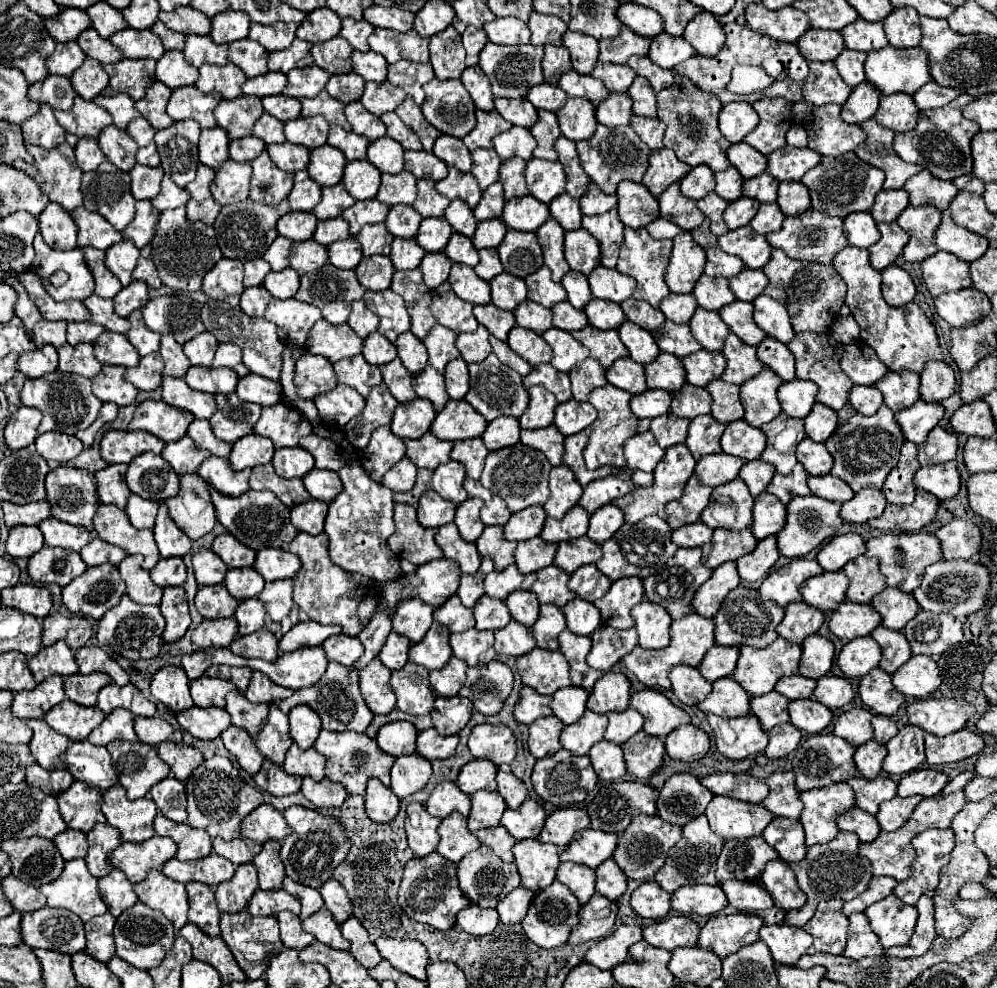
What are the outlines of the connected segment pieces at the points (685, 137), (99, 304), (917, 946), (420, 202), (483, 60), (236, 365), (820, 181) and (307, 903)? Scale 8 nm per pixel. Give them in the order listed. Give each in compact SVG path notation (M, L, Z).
M674 73L674 85L658 93L658 117L666 123L664 147L672 147L676 157L690 167L706 163L712 171L728 169L730 161L726 157L726 149L730 147L730 141L718 129L720 109L722 103L718 103L714 95L698 91L688 79L680 79L680 75Z
M90 295L84 305L88 307L90 315L92 315L92 323L104 325L108 331L116 331L116 333L126 333L130 329L130 321L124 317L118 317L114 313L114 305L112 299L102 299L98 295Z
M922 895L922 899L918 899L916 903L918 909L918 923L916 923L916 931L912 935L912 939L904 945L904 947L890 947L886 953L890 957L920 957L924 955L934 937L934 901L928 895Z
M422 179L418 181L418 197L414 201L414 209L422 215L422 217L442 217L446 207L450 205L450 199L446 199L444 195L440 195L434 187L434 181Z
M488 43L480 53L480 63L478 65L488 75L494 97L526 97L530 87L534 87L538 83L544 83L542 55L544 55L544 49L534 47L534 45L504 47L504 45Z
M220 343L218 345L212 367L230 367L240 377L244 377L244 375L250 373L250 369L242 363L242 349L236 347L236 345L226 345L226 343Z
M846 153L840 157L822 157L818 167L810 169L802 177L802 183L810 189L814 209L822 211L824 215L834 215L844 219L852 211L868 211L874 205L874 199L882 189L884 175L876 167L862 163L856 157L856 153Z
M284 877L282 889L284 889L284 891L288 891L290 895L294 895L294 897L298 897L298 899L300 899L300 903L302 903L300 919L310 917L312 913L316 913L316 911L324 905L324 901L322 901L322 897L320 897L320 893L318 893L316 889L306 887L306 885L300 885L300 883L294 883L294 881L292 881L292 879L288 879L288 877Z

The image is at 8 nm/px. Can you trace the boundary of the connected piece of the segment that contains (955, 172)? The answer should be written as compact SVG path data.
M968 93L958 95L950 105L944 109L930 109L920 111L918 125L910 133L896 133L894 137L894 151L900 159L908 163L918 163L924 169L928 169L938 179L956 179L960 175L972 173L972 155L970 155L970 141L980 131L976 123L970 123L964 119L962 109L972 101Z

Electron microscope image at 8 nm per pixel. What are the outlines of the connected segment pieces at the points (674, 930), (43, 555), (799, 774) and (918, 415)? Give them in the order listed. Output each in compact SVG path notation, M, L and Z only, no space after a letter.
M672 915L650 927L644 927L644 941L660 949L674 951L676 947L696 945L698 933L700 927L696 921L686 915Z
M44 545L38 553L28 559L28 575L36 583L58 583L68 585L72 579L86 571L86 563L76 551Z
M834 733L808 737L796 749L794 759L792 759L792 771L796 775L798 791L808 791L808 789L814 789L814 787L828 787L832 783L852 779L856 775L856 765L854 765L852 755L854 755L854 747Z
M916 401L912 407L898 411L896 421L900 423L906 441L920 445L926 441L930 429L934 429L938 425L942 415L944 415L944 407L940 403Z

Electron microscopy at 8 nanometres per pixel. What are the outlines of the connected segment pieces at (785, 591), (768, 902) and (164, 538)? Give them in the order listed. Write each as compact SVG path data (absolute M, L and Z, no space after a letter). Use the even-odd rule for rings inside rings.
M794 559L792 563L772 571L764 583L760 585L760 593L764 595L764 599L772 599L776 601L780 607L786 607L792 601L802 599L800 595L800 585L814 577L820 575L824 569L818 565L818 561L810 561L810 559Z
M724 881L722 883L722 891L728 897L728 903L742 913L752 913L758 909L768 909L774 905L774 899L770 897L770 893L754 881Z
M160 501L160 509L154 525L154 537L162 557L184 557L186 553L190 553L192 541L182 531L178 531L178 527L168 515L168 507L164 501Z

